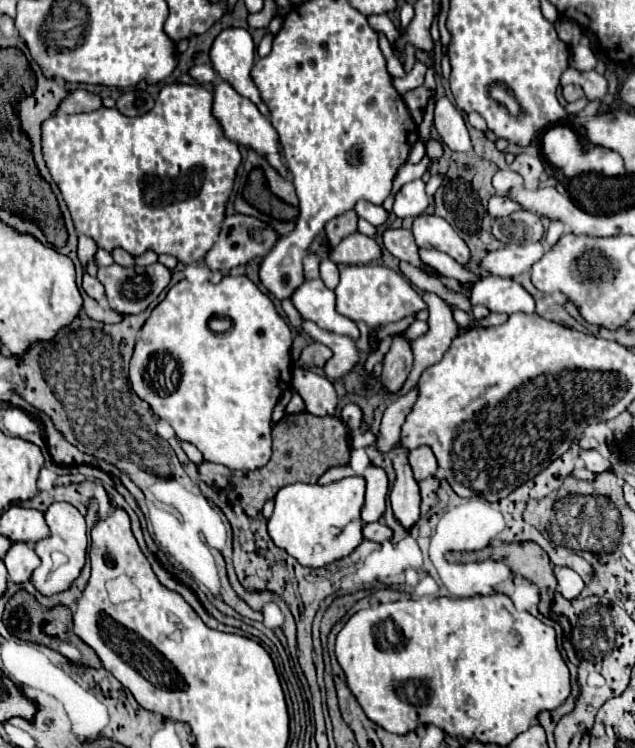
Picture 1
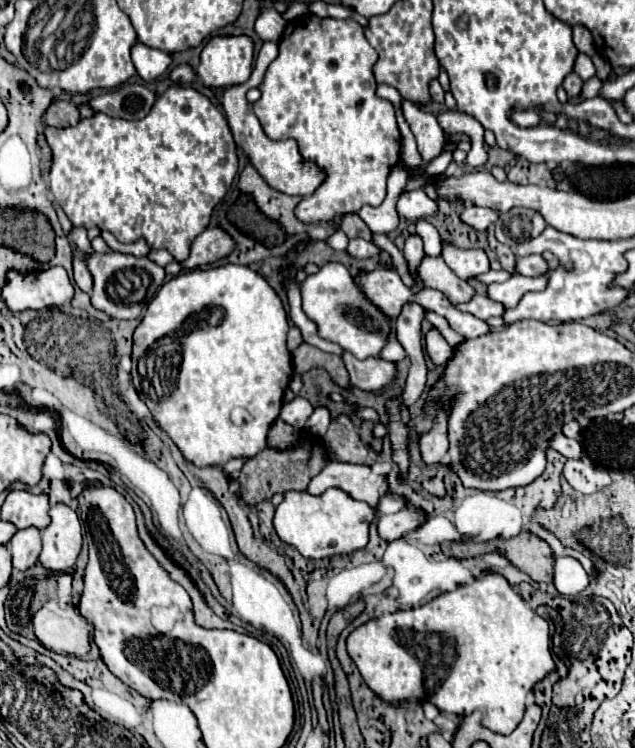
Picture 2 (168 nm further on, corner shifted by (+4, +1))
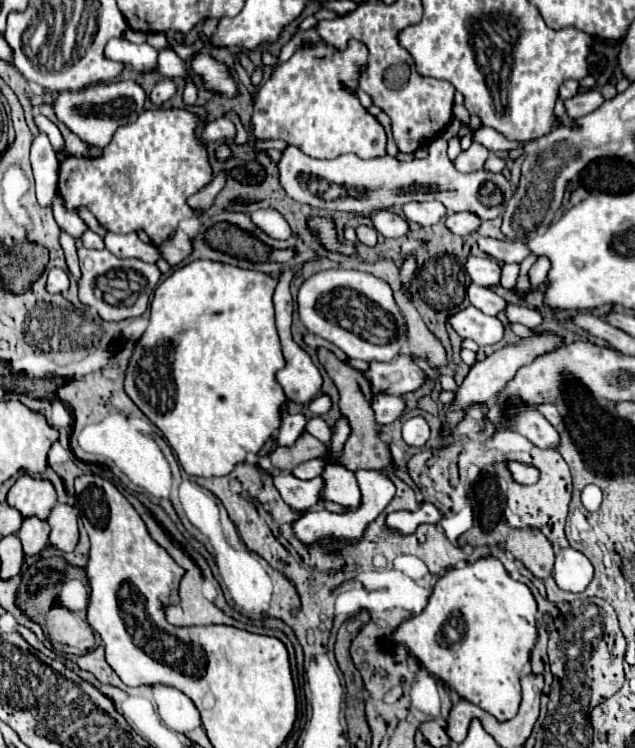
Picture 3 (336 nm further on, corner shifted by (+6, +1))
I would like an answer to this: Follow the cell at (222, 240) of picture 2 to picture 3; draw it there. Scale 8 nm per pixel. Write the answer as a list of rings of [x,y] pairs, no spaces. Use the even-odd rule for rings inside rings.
[[[176,230],[174,236],[160,246],[160,252],[162,252],[162,258],[170,264],[170,266],[176,266],[180,262],[184,262],[194,250],[194,242],[192,238],[184,232],[184,230]]]

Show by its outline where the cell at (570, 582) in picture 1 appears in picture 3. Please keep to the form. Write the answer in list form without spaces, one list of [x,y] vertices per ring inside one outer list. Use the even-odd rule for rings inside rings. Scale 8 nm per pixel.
[[[574,548],[556,550],[556,564],[554,564],[552,578],[556,580],[560,590],[574,592],[574,594],[584,592],[592,582],[592,572],[594,568],[582,552]]]

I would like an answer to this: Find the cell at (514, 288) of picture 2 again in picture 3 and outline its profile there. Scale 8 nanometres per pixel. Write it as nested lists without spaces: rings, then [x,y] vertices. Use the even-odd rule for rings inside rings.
[[[540,256],[538,262],[528,270],[528,280],[530,280],[530,290],[528,292],[534,292],[544,284],[548,270],[550,270],[550,262],[544,256]]]

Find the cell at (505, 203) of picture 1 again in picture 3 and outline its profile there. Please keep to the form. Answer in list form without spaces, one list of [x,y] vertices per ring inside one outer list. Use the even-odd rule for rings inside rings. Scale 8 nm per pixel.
[[[456,212],[456,214],[450,214],[446,218],[446,226],[450,232],[458,234],[458,236],[468,236],[472,232],[478,230],[480,226],[480,218],[474,214],[474,212]]]

